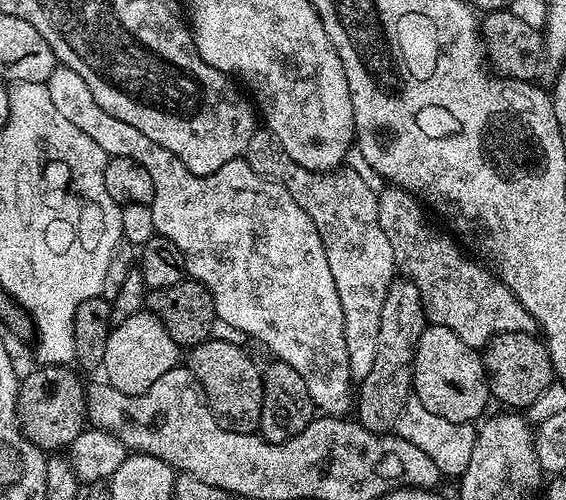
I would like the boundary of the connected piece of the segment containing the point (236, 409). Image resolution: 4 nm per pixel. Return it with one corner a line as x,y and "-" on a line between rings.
213,336
207,342
191,347
187,354
186,365
196,373
196,379
202,384
208,406
218,424
239,434
259,431
264,379
258,366
256,370
255,360
242,347
219,336

